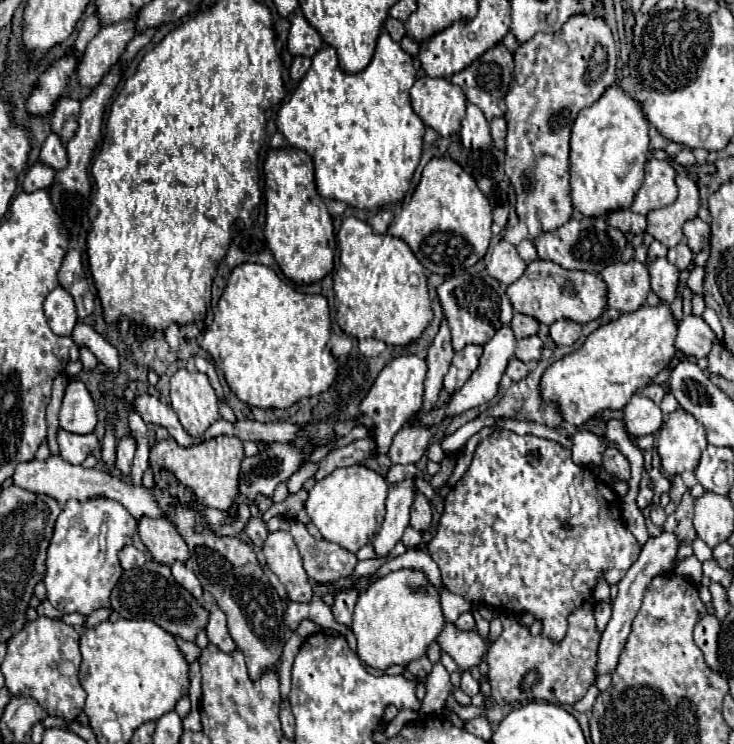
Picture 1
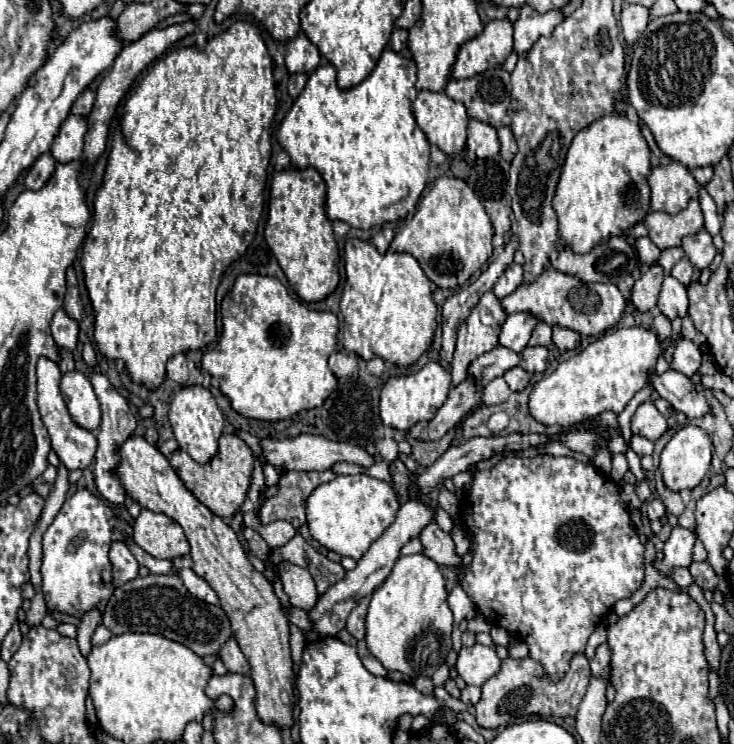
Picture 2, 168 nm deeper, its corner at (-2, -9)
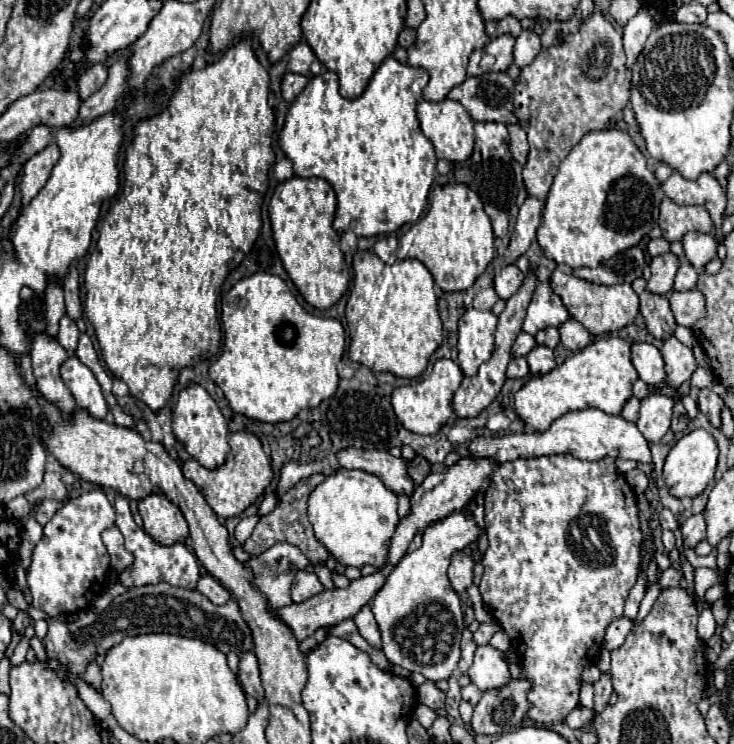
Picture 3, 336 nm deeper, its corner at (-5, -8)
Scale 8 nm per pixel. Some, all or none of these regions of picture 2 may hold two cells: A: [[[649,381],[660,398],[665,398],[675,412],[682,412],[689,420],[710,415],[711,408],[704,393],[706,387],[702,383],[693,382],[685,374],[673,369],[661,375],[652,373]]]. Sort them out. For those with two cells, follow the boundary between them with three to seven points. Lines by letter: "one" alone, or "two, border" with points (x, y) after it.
A: one

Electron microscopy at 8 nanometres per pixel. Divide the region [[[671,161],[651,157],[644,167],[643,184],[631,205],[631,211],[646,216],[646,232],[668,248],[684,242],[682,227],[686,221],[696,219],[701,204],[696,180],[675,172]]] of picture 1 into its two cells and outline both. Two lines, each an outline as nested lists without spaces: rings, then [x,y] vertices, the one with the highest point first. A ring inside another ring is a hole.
[[[651,157],[644,167],[643,184],[631,205],[631,211],[646,216],[649,210],[667,207],[677,200],[675,167],[671,161]]]
[[[676,175],[677,200],[667,207],[649,210],[646,215],[646,232],[668,248],[684,242],[682,227],[686,221],[696,219],[701,204],[696,180]]]

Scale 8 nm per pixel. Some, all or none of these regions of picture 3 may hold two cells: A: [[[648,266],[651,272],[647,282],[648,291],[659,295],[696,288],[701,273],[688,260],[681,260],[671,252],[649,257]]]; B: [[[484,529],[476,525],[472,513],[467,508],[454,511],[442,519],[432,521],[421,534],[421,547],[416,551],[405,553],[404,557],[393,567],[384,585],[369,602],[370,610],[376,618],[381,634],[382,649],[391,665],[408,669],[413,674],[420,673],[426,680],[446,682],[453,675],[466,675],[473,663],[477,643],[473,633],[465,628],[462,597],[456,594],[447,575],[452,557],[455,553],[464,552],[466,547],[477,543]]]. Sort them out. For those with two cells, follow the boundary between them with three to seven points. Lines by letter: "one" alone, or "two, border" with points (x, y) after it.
A: two, border (683, 260), (674, 275), (670, 291)
B: two, border (464, 627), (459, 641), (460, 655), (456, 666), (457, 672)

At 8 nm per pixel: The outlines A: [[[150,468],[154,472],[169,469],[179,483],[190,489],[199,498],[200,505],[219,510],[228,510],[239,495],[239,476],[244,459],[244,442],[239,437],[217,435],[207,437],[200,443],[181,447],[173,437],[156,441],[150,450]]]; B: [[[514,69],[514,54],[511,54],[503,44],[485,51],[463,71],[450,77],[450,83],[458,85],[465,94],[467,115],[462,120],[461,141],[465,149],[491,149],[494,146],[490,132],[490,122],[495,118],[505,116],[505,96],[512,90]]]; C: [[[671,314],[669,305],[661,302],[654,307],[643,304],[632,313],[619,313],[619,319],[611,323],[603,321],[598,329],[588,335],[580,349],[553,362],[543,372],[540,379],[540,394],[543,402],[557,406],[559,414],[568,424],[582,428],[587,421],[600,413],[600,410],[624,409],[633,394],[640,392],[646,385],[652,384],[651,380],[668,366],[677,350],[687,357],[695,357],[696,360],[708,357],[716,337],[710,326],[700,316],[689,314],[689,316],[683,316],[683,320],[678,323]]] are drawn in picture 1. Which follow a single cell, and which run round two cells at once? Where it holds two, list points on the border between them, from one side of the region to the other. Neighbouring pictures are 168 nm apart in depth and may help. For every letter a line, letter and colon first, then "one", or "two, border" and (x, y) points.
A: one
B: two, border (468, 103), (472, 102), (489, 122)
C: two, border (678, 323), (674, 338), (674, 345), (678, 349)

